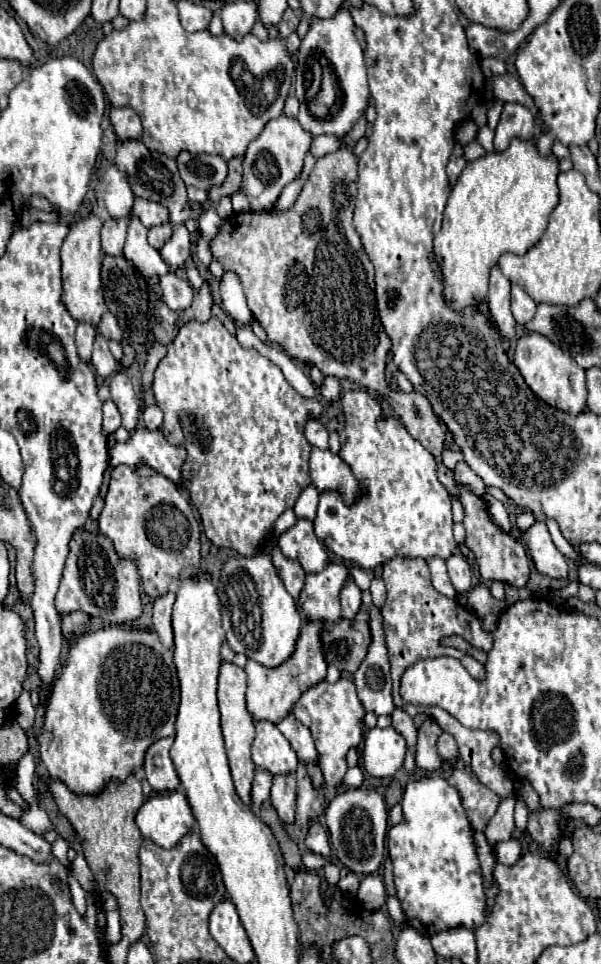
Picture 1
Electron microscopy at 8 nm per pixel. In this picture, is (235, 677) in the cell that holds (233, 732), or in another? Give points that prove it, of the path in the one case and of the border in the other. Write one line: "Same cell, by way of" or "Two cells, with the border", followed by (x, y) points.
Same cell, by way of (236, 705)

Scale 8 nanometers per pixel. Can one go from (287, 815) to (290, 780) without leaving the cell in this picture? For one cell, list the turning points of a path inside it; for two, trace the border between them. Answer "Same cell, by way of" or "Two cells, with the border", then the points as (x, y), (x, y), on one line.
Same cell, by way of (288, 798)

